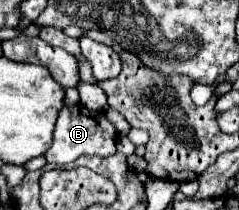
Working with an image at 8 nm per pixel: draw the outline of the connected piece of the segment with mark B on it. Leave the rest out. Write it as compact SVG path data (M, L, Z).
M73 104L73 106L63 106L59 110L59 118L55 124L55 132L53 132L53 144L51 148L45 152L45 160L51 164L59 164L59 166L67 166L73 160L81 158L81 156L113 156L115 150L115 142L117 142L117 130L115 126L107 120L107 116L103 112L91 112L81 104Z

